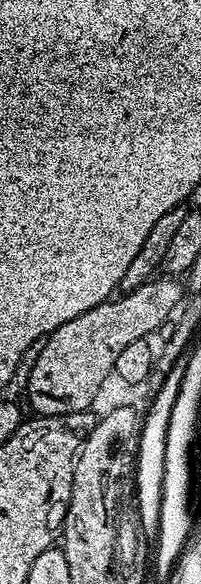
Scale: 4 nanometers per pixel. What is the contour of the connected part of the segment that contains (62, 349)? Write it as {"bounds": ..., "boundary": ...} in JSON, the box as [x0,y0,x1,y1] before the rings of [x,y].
{"bounds":[28,278,185,416],"boundary":[[[153,278],[148,281],[148,283],[143,284],[142,286],[138,286],[138,290],[134,290],[133,292],[129,292],[127,294],[121,295],[119,298],[121,300],[116,300],[117,298],[109,298],[104,301],[103,304],[99,304],[98,306],[92,307],[90,310],[86,310],[85,312],[77,312],[74,318],[70,318],[65,324],[62,326],[58,326],[57,328],[52,329],[52,333],[47,339],[43,341],[39,345],[38,351],[35,353],[36,361],[32,364],[32,369],[28,372],[28,400],[32,403],[32,408],[37,412],[40,416],[72,416],[75,412],[84,412],[88,407],[91,406],[92,403],[96,400],[96,395],[100,392],[100,387],[103,386],[104,383],[107,382],[108,376],[113,375],[114,369],[116,367],[116,363],[118,362],[118,354],[122,354],[125,350],[130,346],[130,342],[138,342],[139,340],[151,337],[151,332],[155,330],[155,328],[160,328],[164,323],[167,322],[168,319],[172,316],[172,311],[175,310],[176,307],[180,304],[180,299],[183,298],[185,289],[182,287],[180,289],[179,279],[176,278],[164,278],[168,280],[160,280],[161,278]]]}

